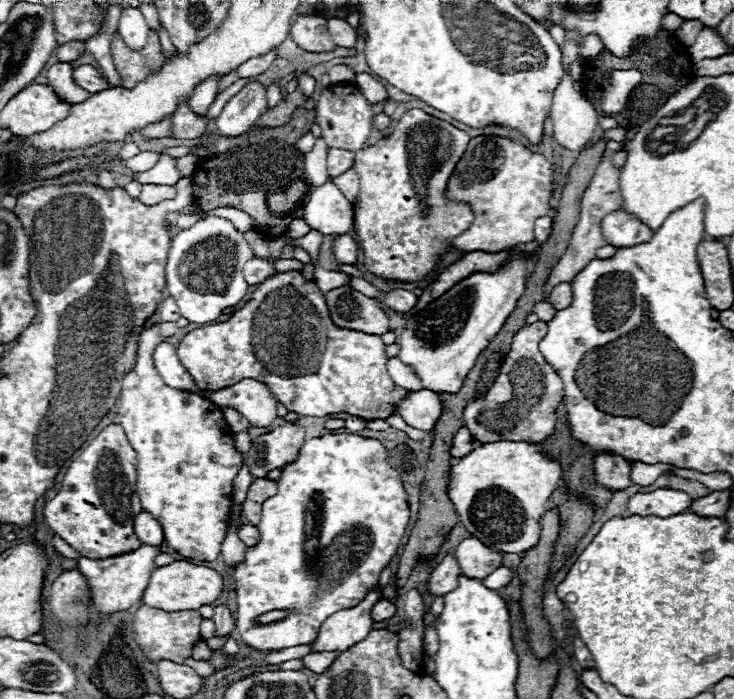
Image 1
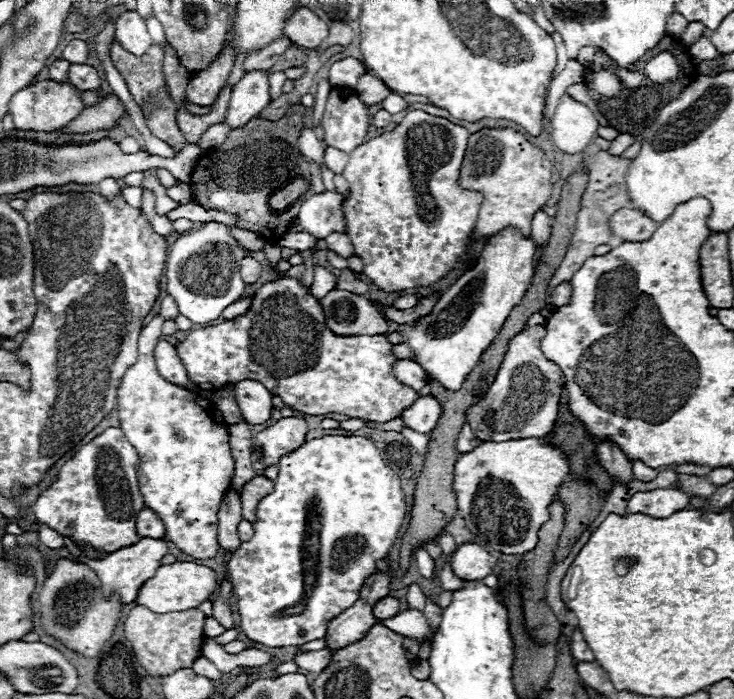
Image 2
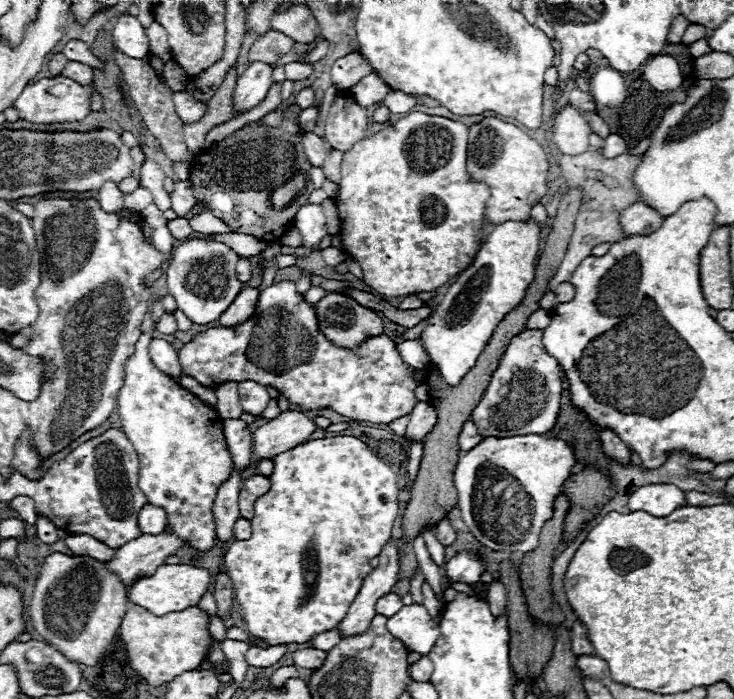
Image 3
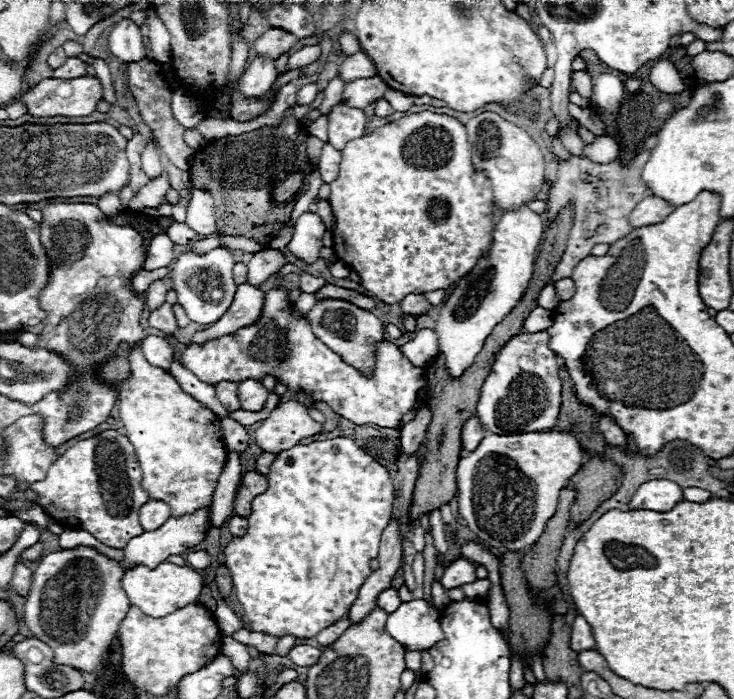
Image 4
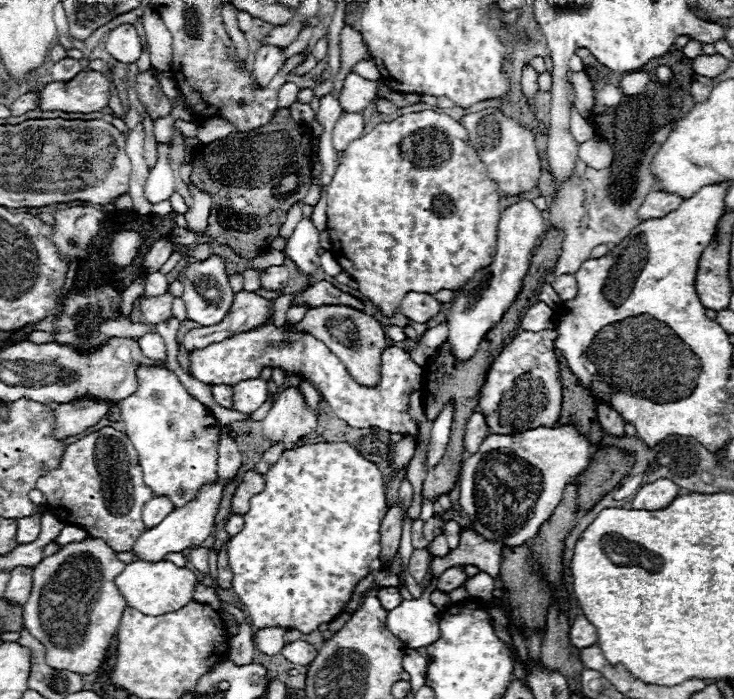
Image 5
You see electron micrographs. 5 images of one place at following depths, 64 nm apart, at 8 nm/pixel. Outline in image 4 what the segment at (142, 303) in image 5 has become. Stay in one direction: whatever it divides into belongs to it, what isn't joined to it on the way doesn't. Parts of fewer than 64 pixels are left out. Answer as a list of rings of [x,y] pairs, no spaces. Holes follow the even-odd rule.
[[[164,302],[158,310],[152,310],[150,316],[148,316],[148,324],[152,328],[162,330],[162,332],[176,332],[178,324],[176,324],[176,318],[174,318],[174,312],[172,312],[172,304]]]

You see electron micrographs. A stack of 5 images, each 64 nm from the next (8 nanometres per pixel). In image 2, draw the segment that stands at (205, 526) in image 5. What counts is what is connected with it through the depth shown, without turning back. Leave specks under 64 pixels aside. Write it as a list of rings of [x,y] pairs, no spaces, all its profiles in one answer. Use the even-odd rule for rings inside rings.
[[[63,537],[63,540],[65,545],[69,547],[71,555],[78,556],[80,562],[86,562],[98,574],[98,578],[102,582],[102,588],[104,588],[104,594],[110,594],[112,590],[116,590],[120,594],[120,598],[122,598],[124,604],[134,602],[140,586],[148,578],[154,576],[154,572],[160,566],[160,560],[168,554],[168,542],[164,538],[140,538],[134,546],[126,546],[122,550],[116,550],[106,560],[90,560],[90,558],[86,558],[84,554],[80,554],[76,550],[76,545],[69,538]]]

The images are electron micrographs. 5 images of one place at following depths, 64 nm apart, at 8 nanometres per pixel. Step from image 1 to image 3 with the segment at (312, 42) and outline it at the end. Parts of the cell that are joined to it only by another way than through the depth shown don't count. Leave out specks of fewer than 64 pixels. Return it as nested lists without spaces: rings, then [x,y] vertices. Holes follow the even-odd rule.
[[[306,6],[278,10],[272,18],[272,28],[290,36],[294,42],[312,42],[320,34],[318,22],[312,10]]]

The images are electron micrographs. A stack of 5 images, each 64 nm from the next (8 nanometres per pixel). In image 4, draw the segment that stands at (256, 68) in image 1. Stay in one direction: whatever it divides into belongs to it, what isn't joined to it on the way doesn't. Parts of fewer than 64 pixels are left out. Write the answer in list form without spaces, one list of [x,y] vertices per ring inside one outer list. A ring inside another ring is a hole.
[[[270,28],[268,32],[264,32],[254,42],[254,52],[256,54],[268,54],[270,58],[278,58],[286,50],[290,50],[294,44],[296,44],[294,34],[290,34],[286,30],[274,30],[274,28]]]

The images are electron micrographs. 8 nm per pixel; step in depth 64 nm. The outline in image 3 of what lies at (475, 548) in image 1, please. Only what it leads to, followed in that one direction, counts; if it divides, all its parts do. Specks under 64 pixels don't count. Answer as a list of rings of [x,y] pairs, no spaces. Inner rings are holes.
[[[460,552],[446,564],[446,580],[452,582],[464,582],[474,584],[480,580],[482,570],[486,570],[486,564],[482,568],[480,556],[476,552]]]

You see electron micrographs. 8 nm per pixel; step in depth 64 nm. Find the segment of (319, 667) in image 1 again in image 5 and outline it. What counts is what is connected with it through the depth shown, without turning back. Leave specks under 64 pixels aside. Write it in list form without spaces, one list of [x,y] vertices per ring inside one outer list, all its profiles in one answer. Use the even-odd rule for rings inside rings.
[[[294,640],[294,642],[288,642],[288,644],[282,648],[280,654],[282,654],[286,660],[294,662],[294,664],[302,664],[302,666],[306,666],[306,664],[310,664],[310,662],[316,658],[318,650],[316,650],[310,642]]]

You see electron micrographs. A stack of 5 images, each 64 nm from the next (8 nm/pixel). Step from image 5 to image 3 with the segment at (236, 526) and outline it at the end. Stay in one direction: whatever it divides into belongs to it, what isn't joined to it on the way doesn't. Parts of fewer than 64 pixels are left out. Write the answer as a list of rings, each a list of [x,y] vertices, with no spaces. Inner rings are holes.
[[[238,518],[238,522],[234,522],[234,538],[236,540],[250,538],[250,532],[252,532],[252,528],[250,528],[250,522],[246,518]]]

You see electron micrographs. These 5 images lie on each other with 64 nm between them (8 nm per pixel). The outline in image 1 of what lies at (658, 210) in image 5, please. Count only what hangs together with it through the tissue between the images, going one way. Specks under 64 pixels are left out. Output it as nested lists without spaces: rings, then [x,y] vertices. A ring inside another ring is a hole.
[[[616,210],[602,220],[602,232],[608,244],[618,246],[636,246],[648,242],[652,238],[652,230],[634,214],[626,214],[626,210]]]

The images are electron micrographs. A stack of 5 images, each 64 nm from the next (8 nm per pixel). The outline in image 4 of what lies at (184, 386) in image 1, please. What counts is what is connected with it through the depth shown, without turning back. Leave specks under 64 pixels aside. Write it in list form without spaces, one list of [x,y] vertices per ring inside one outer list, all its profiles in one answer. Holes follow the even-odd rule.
[[[146,336],[140,342],[140,346],[142,346],[142,352],[144,352],[146,360],[152,366],[158,366],[158,368],[164,368],[164,370],[170,368],[170,362],[172,362],[172,346],[162,336]]]

